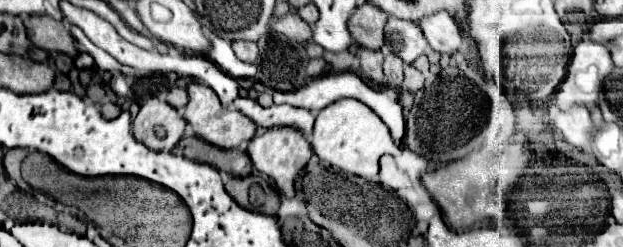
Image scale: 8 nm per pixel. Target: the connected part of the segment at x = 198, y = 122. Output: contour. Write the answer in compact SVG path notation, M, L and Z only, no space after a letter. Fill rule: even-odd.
M191 82L187 86L187 94L189 94L189 102L185 106L185 112L183 112L183 118L185 122L193 128L195 136L203 138L205 142L213 144L213 146L219 146L219 148L239 148L243 142L249 142L255 134L255 124L239 114L237 110L227 110L225 106L221 106L219 98L213 94L213 90L209 86L203 86L203 84L197 84L197 82Z

